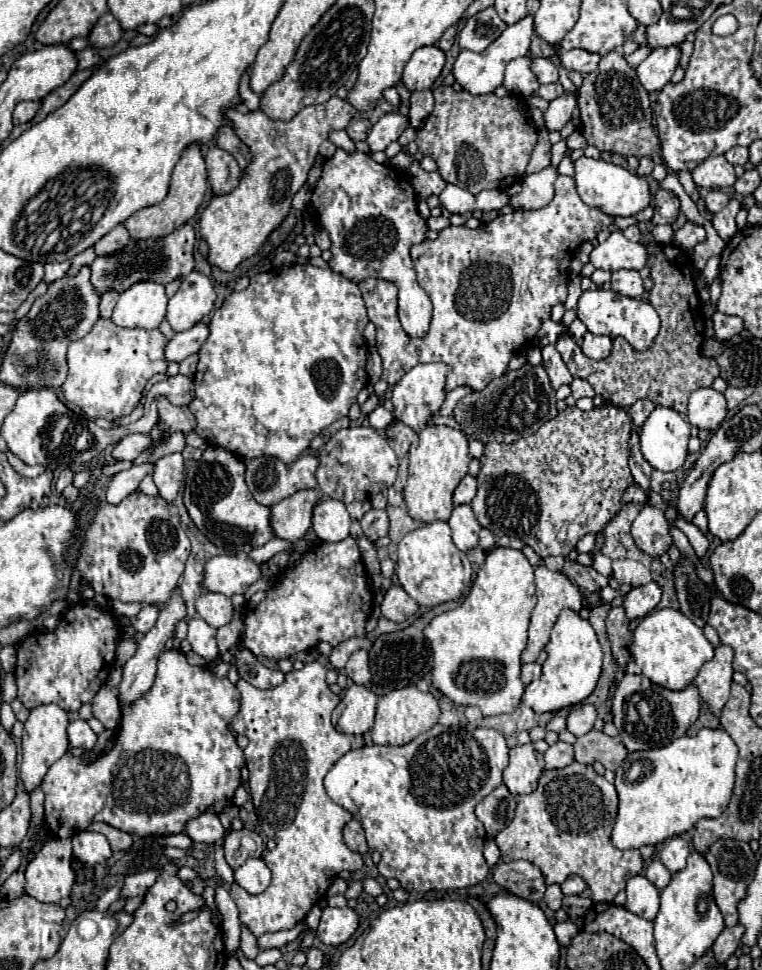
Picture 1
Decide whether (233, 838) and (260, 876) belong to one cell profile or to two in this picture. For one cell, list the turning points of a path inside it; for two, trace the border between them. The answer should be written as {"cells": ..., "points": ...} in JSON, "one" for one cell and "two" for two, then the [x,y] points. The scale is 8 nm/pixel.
{"cells":"two","points":[[233,869],[237,869],[239,868],[239,866],[244,866],[245,862],[249,858],[262,858]]}

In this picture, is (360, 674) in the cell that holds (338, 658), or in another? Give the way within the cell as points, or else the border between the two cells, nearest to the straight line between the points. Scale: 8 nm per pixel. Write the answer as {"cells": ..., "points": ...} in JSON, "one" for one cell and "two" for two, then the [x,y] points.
{"cells":"two","points":[[342,671],[342,669],[347,665],[347,662],[349,661],[349,658],[351,657],[351,654],[353,654],[353,652],[362,649],[368,651]]}

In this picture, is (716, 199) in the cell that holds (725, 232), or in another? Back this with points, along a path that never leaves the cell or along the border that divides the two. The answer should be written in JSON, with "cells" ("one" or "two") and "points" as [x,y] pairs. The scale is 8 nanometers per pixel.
{"cells":"two","points":[[712,213],[717,213],[723,210],[723,208],[725,208],[725,206],[727,206],[727,204],[729,203],[730,199]]}

